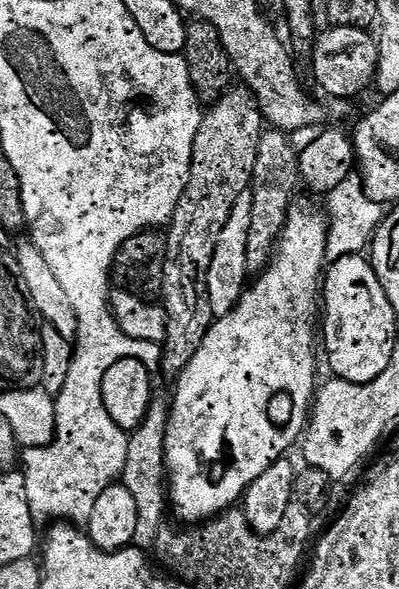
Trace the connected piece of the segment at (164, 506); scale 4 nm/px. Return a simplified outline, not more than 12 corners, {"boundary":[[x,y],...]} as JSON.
{"boundary":[[153,395],[130,432],[122,483],[134,497],[132,544],[156,546],[169,511],[164,439],[170,400]]}

